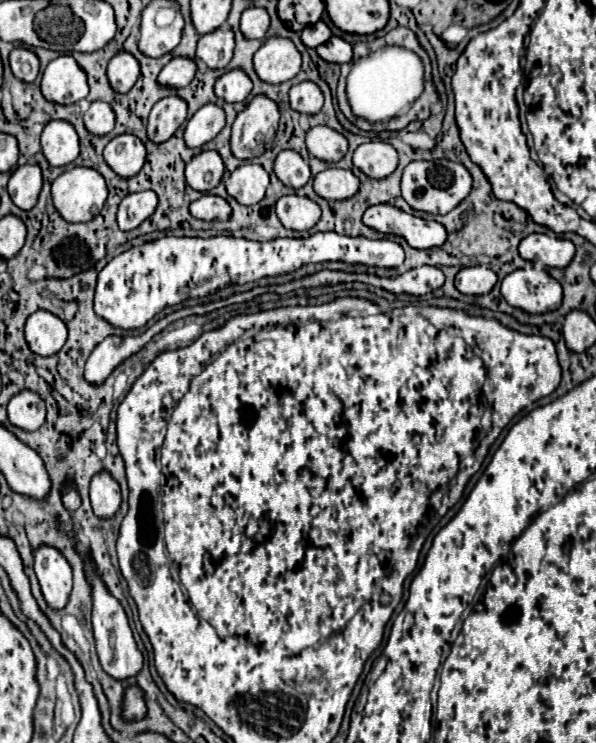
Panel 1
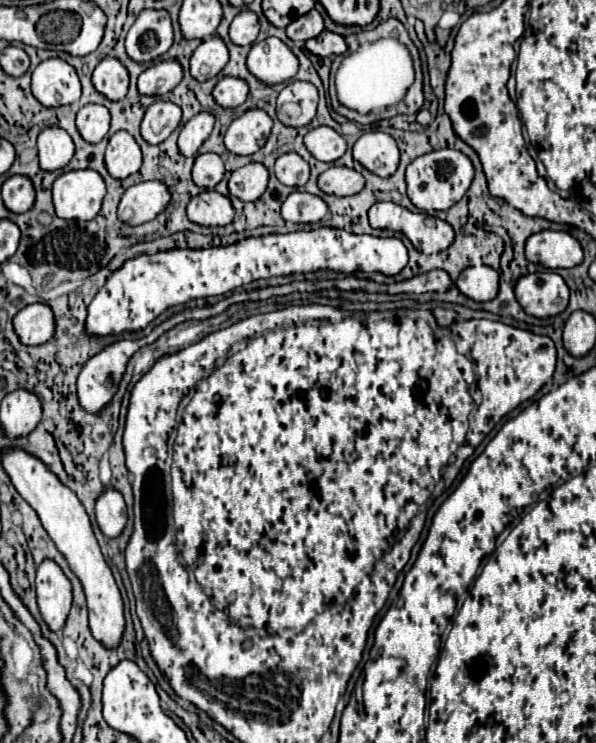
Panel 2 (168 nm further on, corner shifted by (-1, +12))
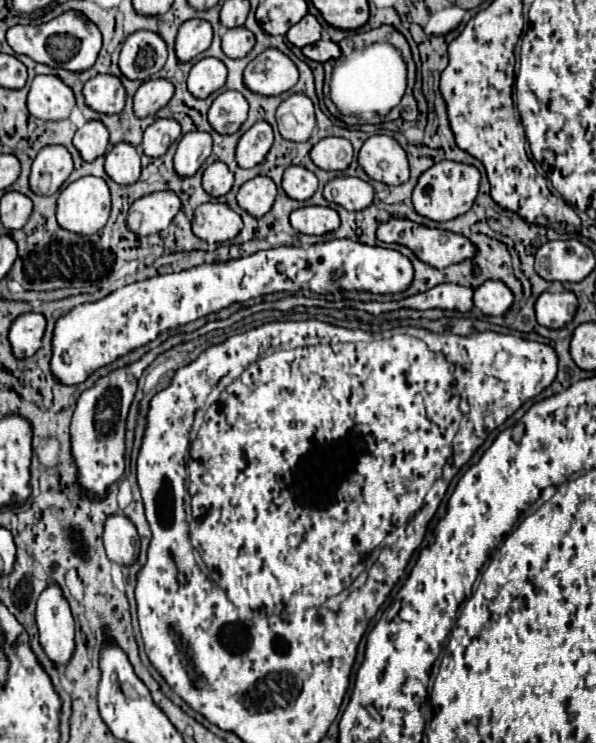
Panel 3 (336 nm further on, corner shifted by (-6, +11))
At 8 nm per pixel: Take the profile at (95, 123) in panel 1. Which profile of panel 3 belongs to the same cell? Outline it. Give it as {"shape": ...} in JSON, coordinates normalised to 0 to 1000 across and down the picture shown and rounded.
{"shape":[[[164,160],[144,163],[144,168],[128,176],[124,195],[134,203],[141,217],[158,217],[161,211],[174,209],[174,203],[181,198],[181,174],[178,174],[178,168],[171,168],[171,163],[164,163]]]}

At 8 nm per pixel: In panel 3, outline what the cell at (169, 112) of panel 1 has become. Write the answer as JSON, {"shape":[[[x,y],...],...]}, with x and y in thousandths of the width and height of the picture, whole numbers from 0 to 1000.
{"shape":[[[262,160],[242,176],[242,206],[252,211],[268,211],[279,201],[302,184],[302,166],[295,160]]]}

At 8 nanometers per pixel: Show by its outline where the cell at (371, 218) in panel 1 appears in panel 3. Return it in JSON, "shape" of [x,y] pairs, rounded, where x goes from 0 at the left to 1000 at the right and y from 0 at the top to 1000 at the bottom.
{"shape":[[[658,292],[654,297],[644,297],[638,306],[634,306],[634,322],[644,324],[644,327],[671,327],[671,330],[681,330],[695,338],[695,343],[725,357],[725,359],[735,359],[735,362],[745,362],[758,354],[772,354],[779,349],[785,349],[785,332],[789,332],[789,346],[792,346],[792,327],[789,322],[782,322],[779,316],[772,314],[755,314],[755,311],[742,311],[742,308],[721,308],[721,306],[711,306],[711,303],[701,303],[688,295],[668,295],[668,292]]]}

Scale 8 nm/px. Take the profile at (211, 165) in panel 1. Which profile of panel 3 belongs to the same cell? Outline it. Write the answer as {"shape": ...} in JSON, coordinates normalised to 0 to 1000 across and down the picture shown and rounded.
{"shape":[[[359,217],[342,227],[339,249],[349,262],[356,262],[356,265],[379,262],[386,257],[389,246],[393,246],[393,236],[386,233],[383,222],[372,222],[372,217]]]}

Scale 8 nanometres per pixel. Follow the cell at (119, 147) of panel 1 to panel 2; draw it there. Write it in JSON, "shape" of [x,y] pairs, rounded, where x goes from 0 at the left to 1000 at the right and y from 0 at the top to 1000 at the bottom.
{"shape":[[[203,175],[183,186],[176,202],[176,223],[180,231],[196,242],[213,240],[237,226],[237,202],[216,178]]]}

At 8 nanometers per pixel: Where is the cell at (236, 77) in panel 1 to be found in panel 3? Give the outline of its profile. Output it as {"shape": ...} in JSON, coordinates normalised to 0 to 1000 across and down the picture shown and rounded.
{"shape":[[[403,122],[369,125],[349,149],[349,163],[372,182],[396,179],[403,168],[413,163],[413,157],[416,157],[416,136]]]}

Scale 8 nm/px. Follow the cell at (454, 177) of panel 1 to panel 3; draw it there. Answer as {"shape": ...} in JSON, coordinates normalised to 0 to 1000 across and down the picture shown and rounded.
{"shape":[[[738,217],[705,236],[691,260],[691,273],[705,289],[721,292],[728,297],[752,297],[782,287],[792,279],[802,260],[802,249],[805,230],[795,222],[775,222],[768,217]]]}

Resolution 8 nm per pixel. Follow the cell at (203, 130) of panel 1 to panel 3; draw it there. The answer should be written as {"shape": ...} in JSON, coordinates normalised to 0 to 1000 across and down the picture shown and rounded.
{"shape":[[[319,176],[305,182],[295,209],[292,227],[302,236],[322,236],[329,227],[352,211],[356,206],[356,184],[346,176]]]}

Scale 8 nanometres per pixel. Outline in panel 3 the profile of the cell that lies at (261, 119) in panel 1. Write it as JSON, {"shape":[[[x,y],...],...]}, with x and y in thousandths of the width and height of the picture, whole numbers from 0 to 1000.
{"shape":[[[430,163],[399,190],[396,195],[396,217],[403,225],[419,227],[433,222],[446,206],[453,203],[460,190],[456,171],[450,163]]]}

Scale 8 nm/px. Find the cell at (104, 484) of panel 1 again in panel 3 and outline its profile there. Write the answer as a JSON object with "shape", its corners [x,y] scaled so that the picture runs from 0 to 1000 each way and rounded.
{"shape":[[[188,690],[174,707],[174,736],[185,755],[218,760],[235,742],[235,725],[225,704],[208,690]]]}

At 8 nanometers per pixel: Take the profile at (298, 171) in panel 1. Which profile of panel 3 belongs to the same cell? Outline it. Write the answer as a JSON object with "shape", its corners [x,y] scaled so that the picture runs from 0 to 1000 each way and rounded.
{"shape":[[[487,222],[487,227],[480,227],[473,238],[473,254],[483,260],[483,265],[500,271],[520,268],[530,252],[534,252],[530,236],[507,222]]]}

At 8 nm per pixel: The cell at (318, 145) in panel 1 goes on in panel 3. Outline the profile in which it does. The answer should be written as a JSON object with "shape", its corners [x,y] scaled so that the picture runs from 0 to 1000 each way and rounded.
{"shape":[[[547,184],[523,198],[523,217],[544,230],[577,230],[591,217],[591,195],[577,184]]]}

